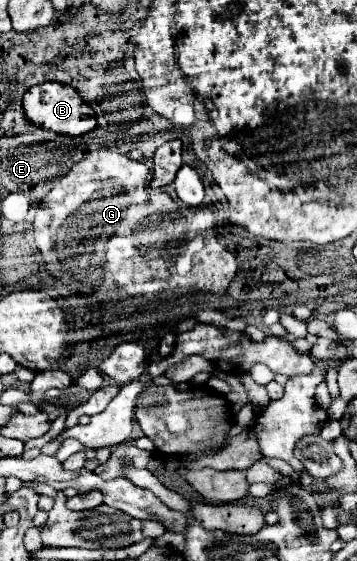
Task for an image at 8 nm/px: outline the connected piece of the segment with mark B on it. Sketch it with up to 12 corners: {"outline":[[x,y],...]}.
{"outline":[[43,82],[23,96],[25,116],[57,134],[97,126],[73,86]]}

